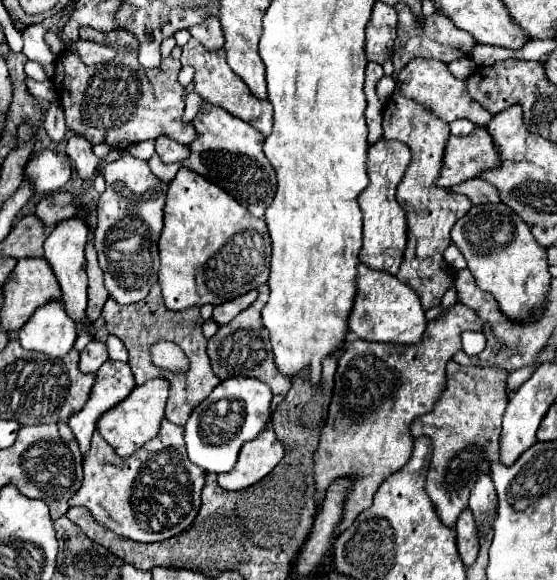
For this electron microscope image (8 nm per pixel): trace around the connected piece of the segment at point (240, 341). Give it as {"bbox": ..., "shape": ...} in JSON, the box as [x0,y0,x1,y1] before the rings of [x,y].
{"bbox":[208,283,292,395],"shape":[[[266,283],[260,285],[258,287],[258,293],[260,293],[258,299],[246,311],[242,311],[238,317],[234,317],[230,325],[218,329],[218,333],[208,341],[208,355],[210,355],[210,361],[212,361],[212,369],[220,379],[228,379],[228,377],[234,377],[234,375],[256,377],[256,379],[268,383],[274,395],[286,395],[290,385],[292,385],[292,379],[282,375],[276,369],[274,353],[272,353],[272,347],[270,347],[270,337],[268,337],[266,327],[262,325],[262,317],[260,317],[260,309],[268,301],[268,291],[270,289],[268,289]]]}

